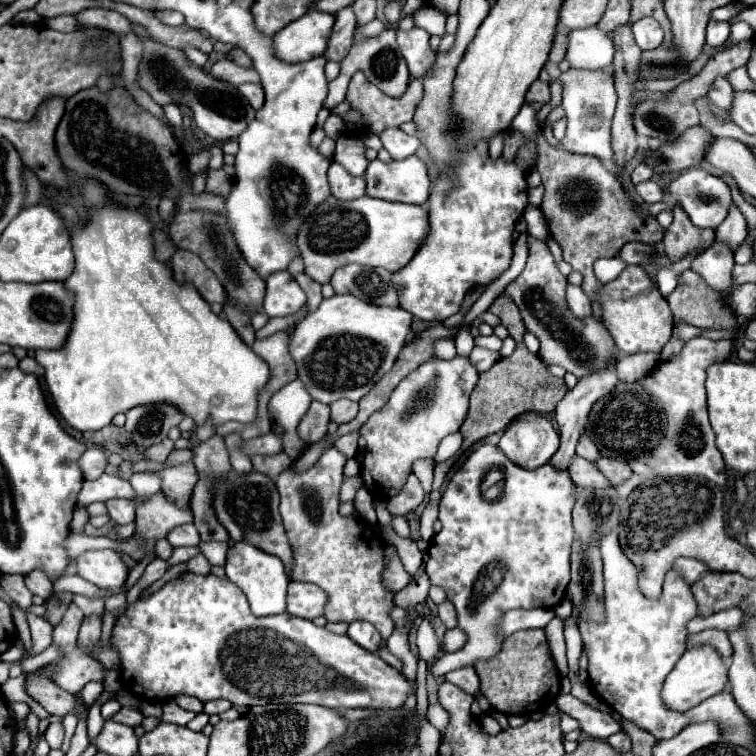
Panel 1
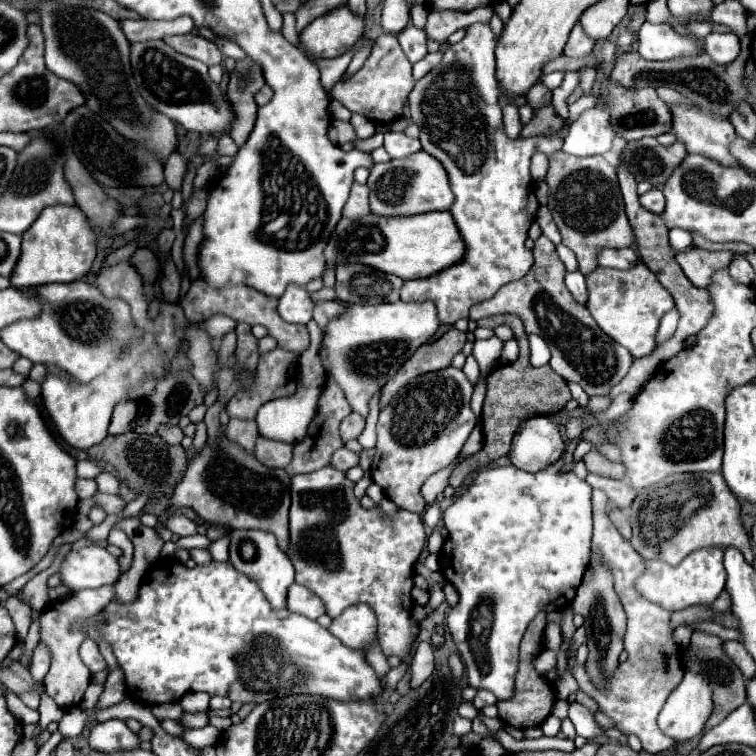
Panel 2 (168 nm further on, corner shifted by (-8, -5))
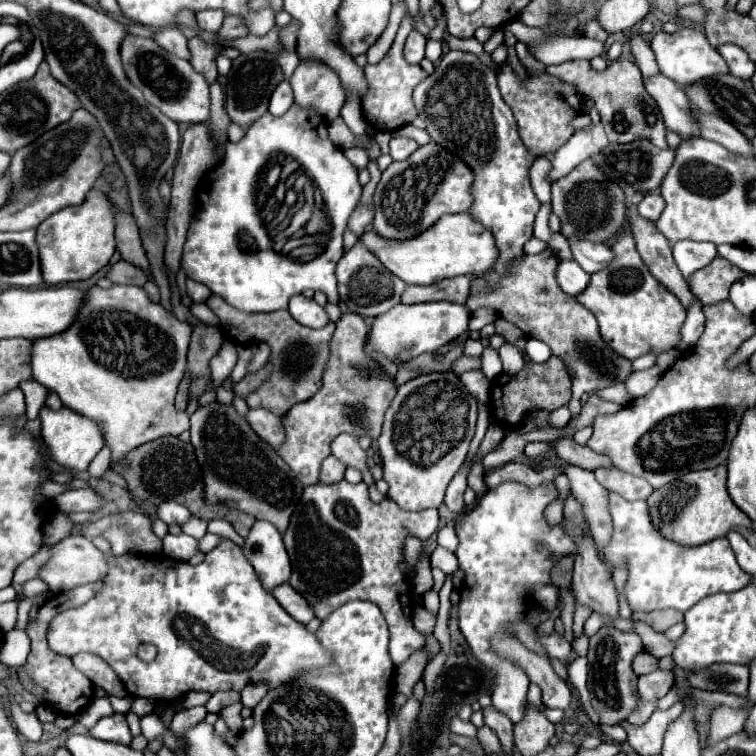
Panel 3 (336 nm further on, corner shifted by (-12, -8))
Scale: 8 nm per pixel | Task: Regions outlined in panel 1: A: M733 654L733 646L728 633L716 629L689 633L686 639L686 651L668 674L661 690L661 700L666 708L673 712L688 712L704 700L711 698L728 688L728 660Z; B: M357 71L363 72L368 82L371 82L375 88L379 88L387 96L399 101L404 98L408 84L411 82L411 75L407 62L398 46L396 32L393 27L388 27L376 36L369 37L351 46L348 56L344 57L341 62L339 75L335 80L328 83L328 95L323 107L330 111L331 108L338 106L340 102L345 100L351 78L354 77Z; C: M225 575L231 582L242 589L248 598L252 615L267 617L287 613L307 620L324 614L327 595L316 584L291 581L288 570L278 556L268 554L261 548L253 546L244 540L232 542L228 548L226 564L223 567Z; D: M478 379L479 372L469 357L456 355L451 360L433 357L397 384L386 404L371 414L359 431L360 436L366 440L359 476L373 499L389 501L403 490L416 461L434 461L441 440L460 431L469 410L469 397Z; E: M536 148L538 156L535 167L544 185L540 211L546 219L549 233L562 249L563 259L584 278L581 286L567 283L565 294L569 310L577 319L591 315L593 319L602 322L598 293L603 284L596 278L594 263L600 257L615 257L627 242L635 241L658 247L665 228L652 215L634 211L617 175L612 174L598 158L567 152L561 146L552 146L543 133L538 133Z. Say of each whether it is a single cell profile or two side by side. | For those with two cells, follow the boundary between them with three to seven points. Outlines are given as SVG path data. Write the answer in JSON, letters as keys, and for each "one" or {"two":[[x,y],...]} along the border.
{"A":{"two":[[686,651],[697,645],[705,644],[710,646],[726,662]]},"B":"one","C":{"two":[[291,581],[286,587],[286,612]]},"D":"one","E":{"two":[[581,286],[581,289],[590,301],[591,314]]}}

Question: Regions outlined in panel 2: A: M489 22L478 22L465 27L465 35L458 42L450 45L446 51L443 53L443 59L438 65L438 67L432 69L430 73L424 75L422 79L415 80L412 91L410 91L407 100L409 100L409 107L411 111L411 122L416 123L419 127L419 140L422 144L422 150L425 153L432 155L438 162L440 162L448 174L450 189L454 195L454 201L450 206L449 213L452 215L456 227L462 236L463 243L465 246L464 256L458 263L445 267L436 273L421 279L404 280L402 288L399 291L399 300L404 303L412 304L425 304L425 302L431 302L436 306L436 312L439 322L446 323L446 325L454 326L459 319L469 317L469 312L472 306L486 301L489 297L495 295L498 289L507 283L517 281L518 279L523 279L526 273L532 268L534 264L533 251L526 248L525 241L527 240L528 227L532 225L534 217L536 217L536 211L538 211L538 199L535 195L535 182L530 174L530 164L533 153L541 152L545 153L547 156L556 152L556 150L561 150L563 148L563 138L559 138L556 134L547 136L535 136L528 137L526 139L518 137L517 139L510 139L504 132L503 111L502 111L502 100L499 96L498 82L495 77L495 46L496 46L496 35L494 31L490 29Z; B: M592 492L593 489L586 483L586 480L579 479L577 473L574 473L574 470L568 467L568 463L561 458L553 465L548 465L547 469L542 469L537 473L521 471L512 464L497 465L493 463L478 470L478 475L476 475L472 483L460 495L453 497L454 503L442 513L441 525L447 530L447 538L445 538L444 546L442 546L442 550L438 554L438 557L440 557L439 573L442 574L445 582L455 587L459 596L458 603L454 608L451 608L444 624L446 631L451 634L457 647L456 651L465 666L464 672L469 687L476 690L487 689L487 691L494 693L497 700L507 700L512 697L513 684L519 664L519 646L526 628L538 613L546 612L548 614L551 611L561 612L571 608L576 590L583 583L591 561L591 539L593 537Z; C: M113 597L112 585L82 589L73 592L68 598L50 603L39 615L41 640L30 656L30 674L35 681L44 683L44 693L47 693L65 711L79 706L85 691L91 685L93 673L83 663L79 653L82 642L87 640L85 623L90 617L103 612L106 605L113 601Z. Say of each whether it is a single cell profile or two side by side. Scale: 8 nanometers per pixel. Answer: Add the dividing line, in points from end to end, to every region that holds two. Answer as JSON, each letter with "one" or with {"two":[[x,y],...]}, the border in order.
{"A":"one","B":"one","C":{"two":[[41,639],[50,651],[50,664],[44,677],[44,682]]}}

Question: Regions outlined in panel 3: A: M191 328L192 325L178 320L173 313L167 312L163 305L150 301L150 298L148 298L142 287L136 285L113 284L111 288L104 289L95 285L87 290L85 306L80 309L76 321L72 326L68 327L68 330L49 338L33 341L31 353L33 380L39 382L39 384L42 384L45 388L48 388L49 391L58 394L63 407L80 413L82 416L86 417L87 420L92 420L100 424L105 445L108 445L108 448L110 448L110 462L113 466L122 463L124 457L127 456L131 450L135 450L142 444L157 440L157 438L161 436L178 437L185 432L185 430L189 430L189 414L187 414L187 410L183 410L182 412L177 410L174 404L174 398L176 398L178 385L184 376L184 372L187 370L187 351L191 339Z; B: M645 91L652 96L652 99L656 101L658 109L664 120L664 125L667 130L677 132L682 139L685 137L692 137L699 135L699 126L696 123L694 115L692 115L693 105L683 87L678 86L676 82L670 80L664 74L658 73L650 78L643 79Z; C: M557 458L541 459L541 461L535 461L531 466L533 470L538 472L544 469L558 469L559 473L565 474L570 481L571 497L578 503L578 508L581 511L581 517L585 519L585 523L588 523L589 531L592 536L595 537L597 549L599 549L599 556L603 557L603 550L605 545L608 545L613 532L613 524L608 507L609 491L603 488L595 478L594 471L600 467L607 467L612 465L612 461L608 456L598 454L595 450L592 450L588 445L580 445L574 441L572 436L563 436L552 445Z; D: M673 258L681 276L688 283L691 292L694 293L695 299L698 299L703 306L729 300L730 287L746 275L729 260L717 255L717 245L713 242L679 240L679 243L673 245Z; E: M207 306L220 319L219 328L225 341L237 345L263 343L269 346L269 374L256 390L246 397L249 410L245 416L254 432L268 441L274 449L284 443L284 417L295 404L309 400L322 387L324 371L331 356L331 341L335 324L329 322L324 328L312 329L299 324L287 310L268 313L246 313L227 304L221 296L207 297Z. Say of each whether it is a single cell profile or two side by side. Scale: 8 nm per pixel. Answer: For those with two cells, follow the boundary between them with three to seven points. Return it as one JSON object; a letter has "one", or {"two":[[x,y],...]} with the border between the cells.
{"A":"one","B":"one","C":{"two":[[557,457],[573,465],[593,471]]},"D":{"two":[[717,255],[709,263],[695,271],[689,277],[688,283]]},"E":{"two":[[249,407],[266,407],[280,417]]}}

